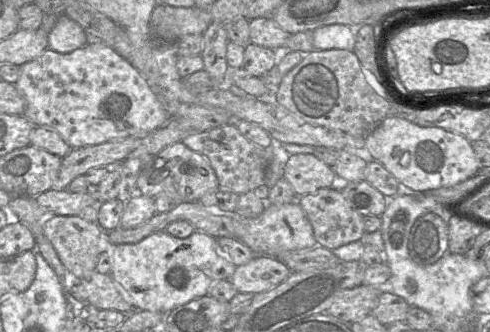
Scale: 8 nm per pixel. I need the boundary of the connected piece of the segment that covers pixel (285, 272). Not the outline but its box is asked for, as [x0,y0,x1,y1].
[230,255,291,294]

